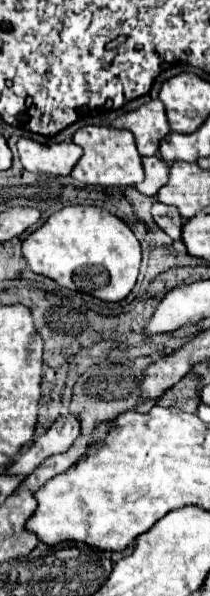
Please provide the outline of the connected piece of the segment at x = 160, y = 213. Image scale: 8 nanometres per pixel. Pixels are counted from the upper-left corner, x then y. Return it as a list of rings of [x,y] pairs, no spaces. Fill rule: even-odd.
[[[156,201],[152,205],[152,217],[158,223],[158,227],[162,231],[166,231],[172,239],[180,239],[180,231],[182,231],[182,217],[178,215],[176,207],[164,205],[160,201]]]

